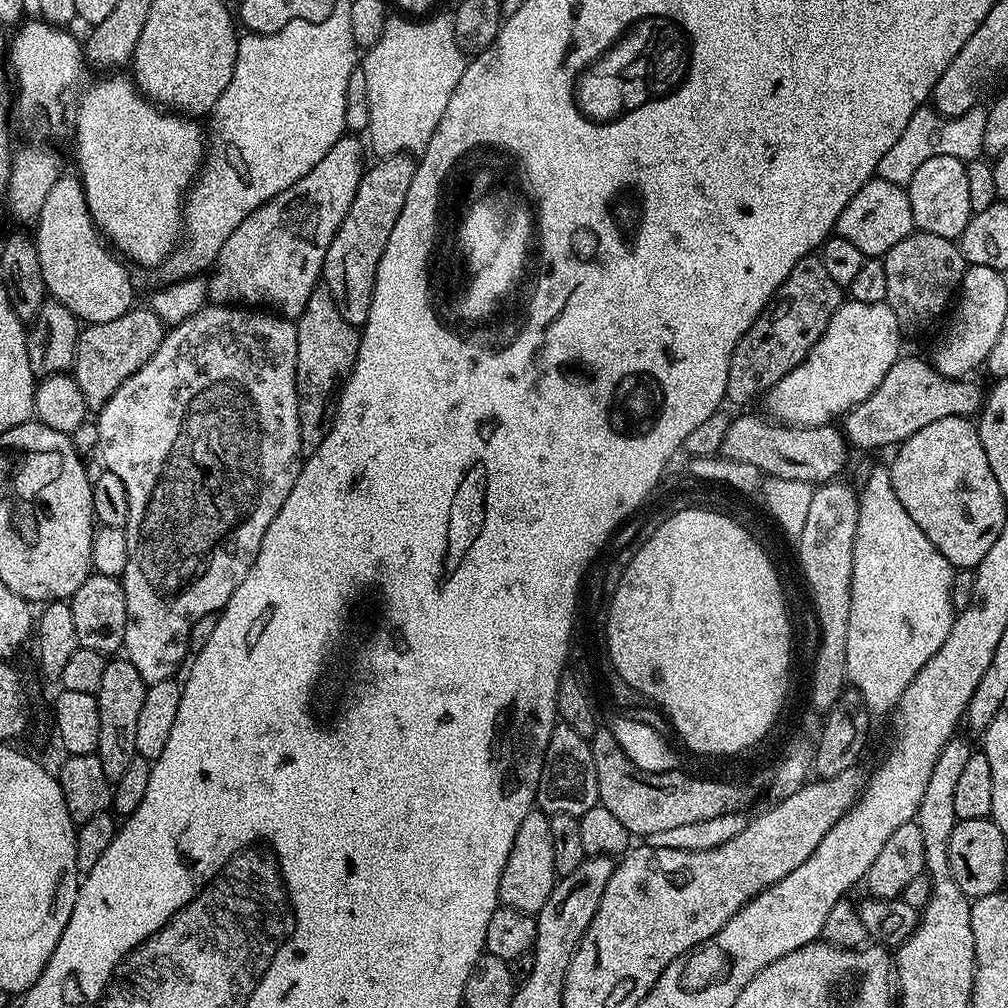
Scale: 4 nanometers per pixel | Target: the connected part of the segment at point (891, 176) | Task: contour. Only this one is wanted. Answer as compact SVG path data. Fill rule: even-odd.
M922 106L906 122L906 130L902 130L902 138L882 154L882 162L878 162L876 176L886 182L894 182L901 186L906 186L910 178L914 178L918 166L926 162L929 158L939 156L949 156L958 158L965 162L978 160L984 156L982 137L986 131L986 111L983 107L971 108L966 114L961 116L944 116L931 106Z

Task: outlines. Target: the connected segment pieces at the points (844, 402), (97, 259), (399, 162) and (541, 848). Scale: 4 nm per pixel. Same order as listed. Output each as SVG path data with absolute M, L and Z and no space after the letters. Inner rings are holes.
M849 299L841 303L840 309L830 318L822 338L814 342L810 354L786 378L782 378L766 394L768 408L777 421L785 424L800 424L806 426L822 426L839 421L854 406L866 402L874 390L878 390L878 382L886 378L886 370L894 366L894 362L902 355L900 349L900 335L902 329L894 310L890 310L888 303L871 304Z
M62 174L54 182L34 226L36 232L33 231L32 237L40 260L43 282L47 293L83 323L112 322L135 305L134 286L125 266L106 247L99 228L93 222L84 185L77 175L71 175Z
M408 154L386 156L377 161L373 168L371 165L365 171L358 194L354 194L354 202L350 202L350 210L346 210L346 218L342 218L342 226L338 226L326 250L322 273L322 283L330 290L338 314L357 326L362 326L366 318L370 318L378 262L386 250L386 242L390 242L390 230L394 230L402 206L406 206L406 194L410 194L410 182L417 165Z
M528 812L518 826L518 834L514 834L514 846L510 846L510 858L506 858L506 866L498 882L500 904L505 909L525 914L540 912L556 886L558 877L554 870L554 845L548 817L547 812Z

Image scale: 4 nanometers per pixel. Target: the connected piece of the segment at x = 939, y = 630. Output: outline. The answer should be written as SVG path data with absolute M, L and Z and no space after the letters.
M873 467L865 488L860 490L858 495L860 497L860 513L858 514L858 530L854 538L850 626L846 630L847 683L851 685L855 691L860 692L861 698L864 699L864 704L870 713L877 714L877 712L885 712L885 714L888 714L895 709L896 703L900 701L902 694L906 690L906 686L910 686L910 682L914 682L918 670L922 670L922 666L926 666L926 662L930 662L930 658L934 658L934 654L938 654L942 642L946 642L946 634L950 634L952 621L954 619L954 609L951 600L954 569L950 561L936 549L934 542L930 542L930 538L926 538L926 534L922 534L922 530L918 530L918 522L914 522L914 518L910 518L910 514L906 514L905 508L902 507L902 502L898 502L898 494L894 494L892 473L887 467Z

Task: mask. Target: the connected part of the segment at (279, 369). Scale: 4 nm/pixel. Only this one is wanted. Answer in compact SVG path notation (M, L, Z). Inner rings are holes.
M209 303L198 314L186 318L186 322L171 325L164 333L162 346L99 409L96 420L96 440L100 443L100 456L104 459L103 467L118 474L126 486L126 498L130 498L130 518L123 528L126 534L128 557L126 570L122 577L126 594L126 634L124 635L123 655L132 663L134 670L142 674L145 684L173 679L177 675L180 663L190 656L188 639L194 622L211 612L219 613L226 606L230 594L242 586L242 578L250 574L250 566L260 553L262 538L274 522L282 502L290 498L298 474L302 457L300 454L300 431L298 430L298 394L296 393L296 359L298 358L298 334L291 319L267 310L253 310L248 306L229 306Z

